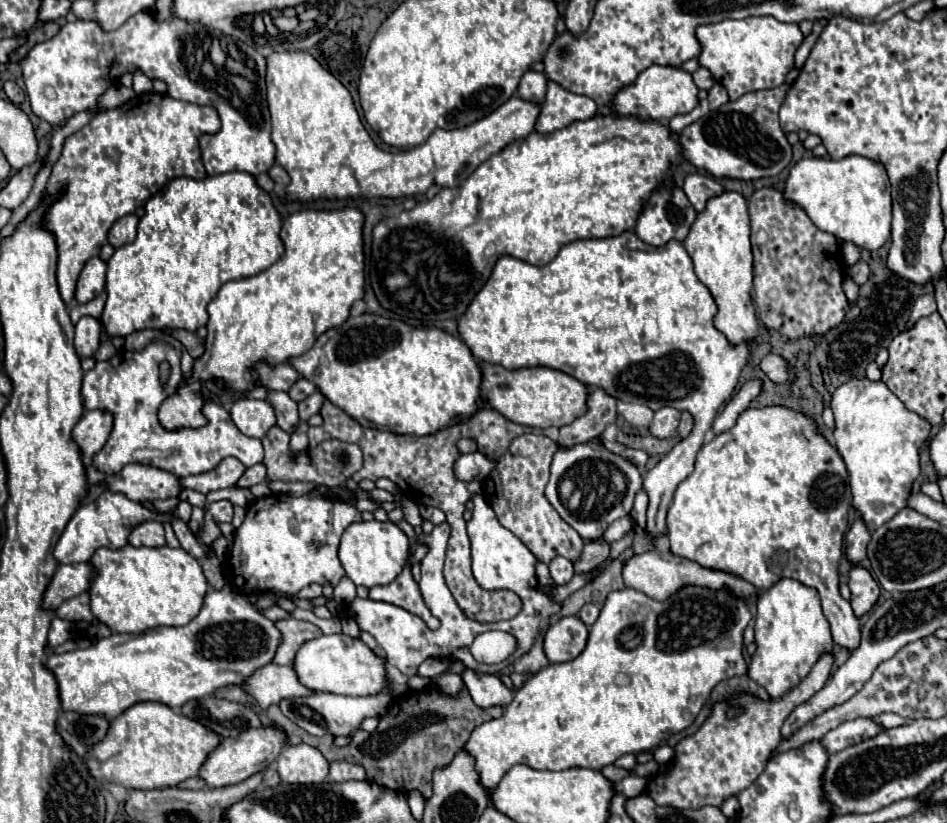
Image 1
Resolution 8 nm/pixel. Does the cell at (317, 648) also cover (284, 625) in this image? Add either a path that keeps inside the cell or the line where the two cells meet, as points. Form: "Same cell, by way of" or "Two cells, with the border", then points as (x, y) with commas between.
Two cells, with the border (292, 666), (296, 653), (300, 650), (300, 647), (303, 646), (305, 642), (311, 641), (312, 639), (320, 638), (323, 634)

